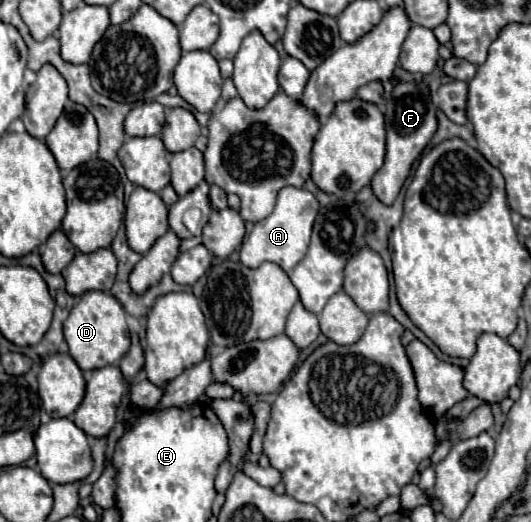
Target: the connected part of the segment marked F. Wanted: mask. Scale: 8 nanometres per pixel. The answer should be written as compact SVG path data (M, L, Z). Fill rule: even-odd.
M422 80L396 82L392 84L392 90L386 90L386 98L386 160L382 170L378 170L372 178L372 192L382 204L390 206L406 182L414 160L420 156L436 130L436 104Z

